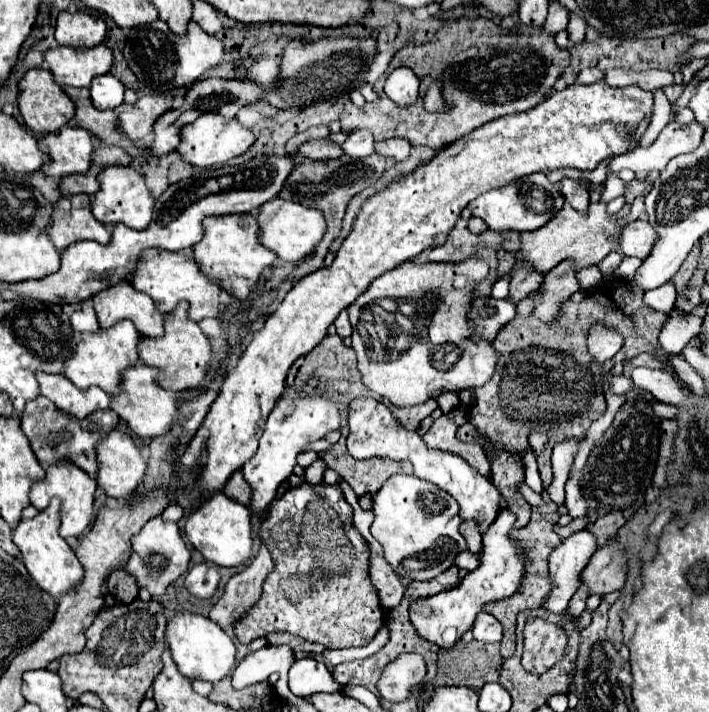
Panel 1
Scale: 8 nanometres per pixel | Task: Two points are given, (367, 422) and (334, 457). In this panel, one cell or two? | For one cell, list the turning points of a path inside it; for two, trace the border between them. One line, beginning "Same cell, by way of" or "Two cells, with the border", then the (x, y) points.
Two cells, with the border (344, 419), (348, 421), (346, 447), (348, 453), (354, 459), (364, 460), (374, 457), (387, 457), (396, 461), (409, 461), (412, 464), (413, 474)

